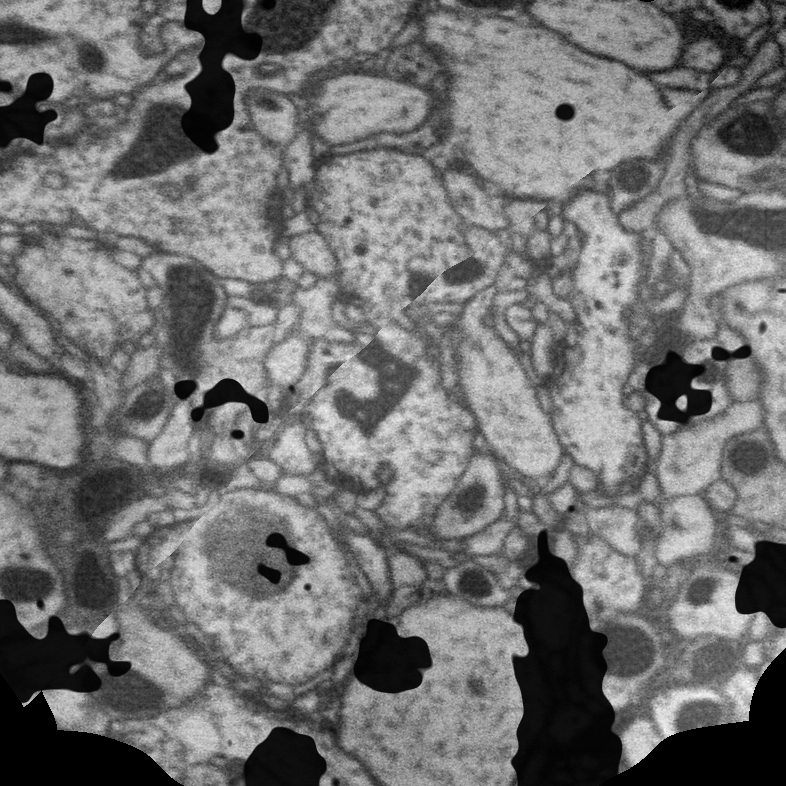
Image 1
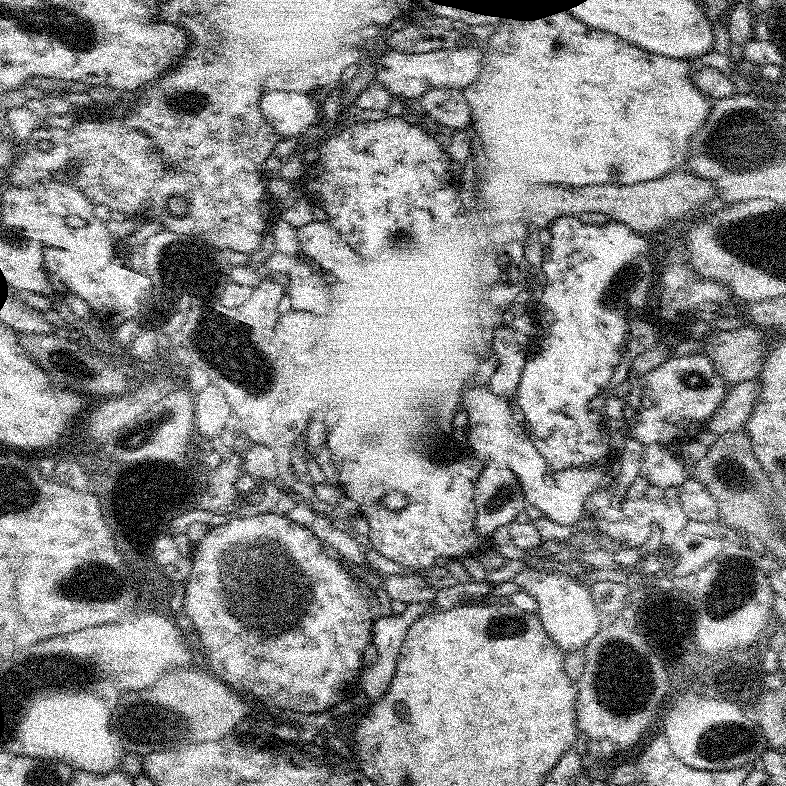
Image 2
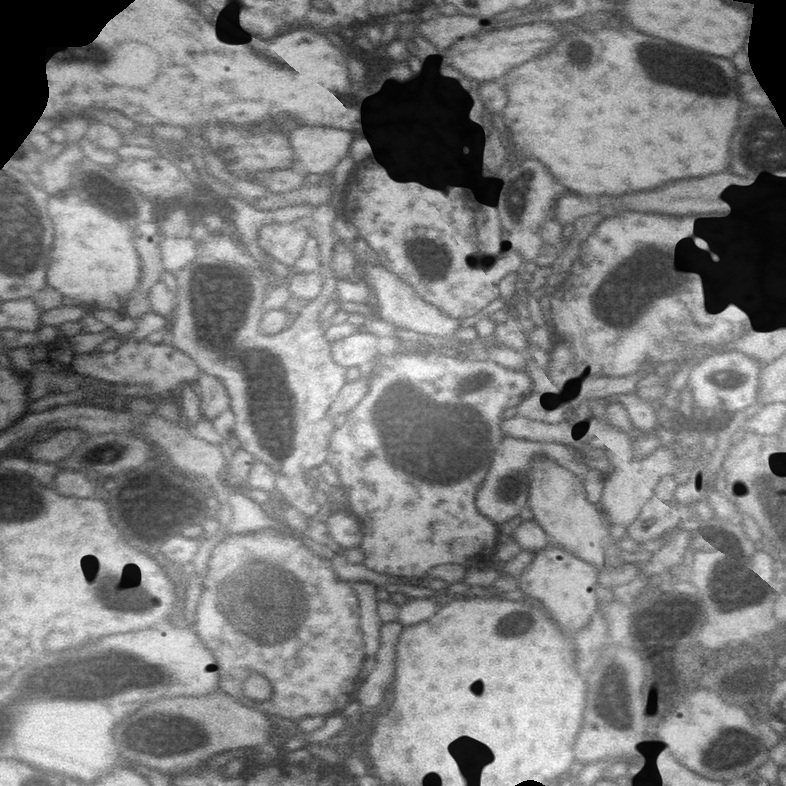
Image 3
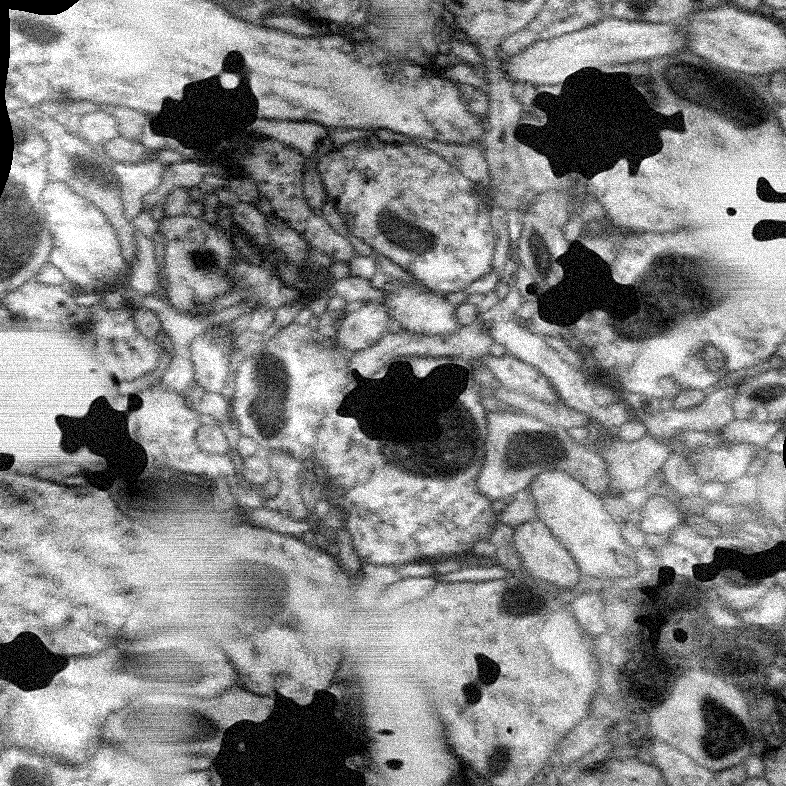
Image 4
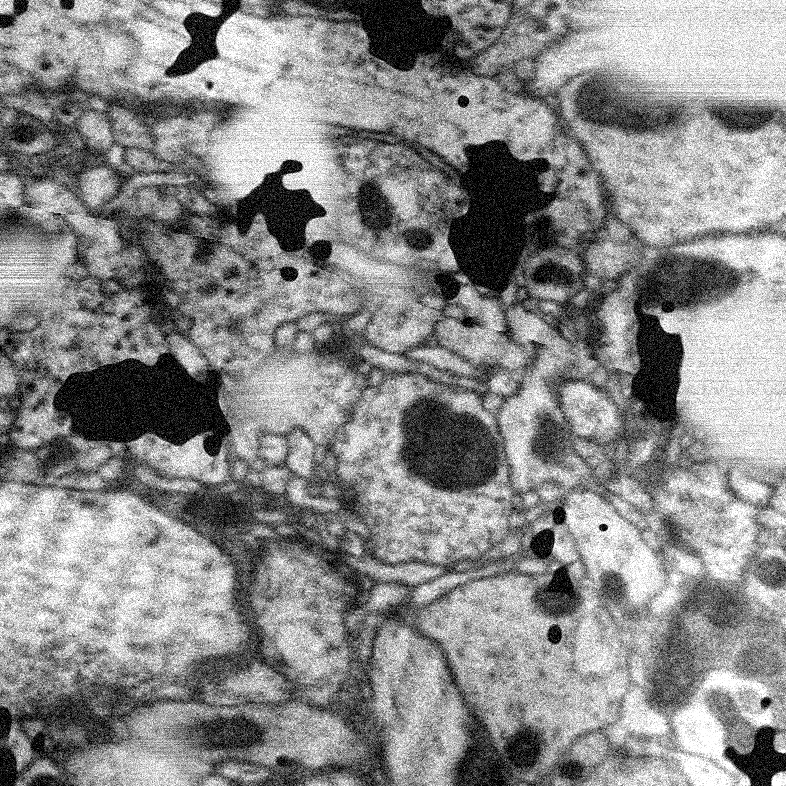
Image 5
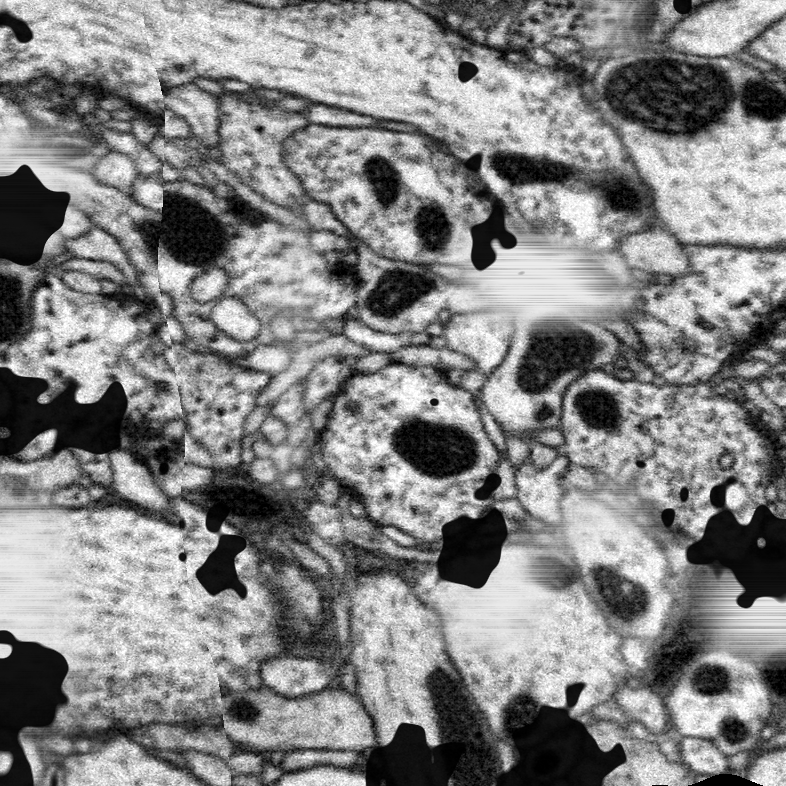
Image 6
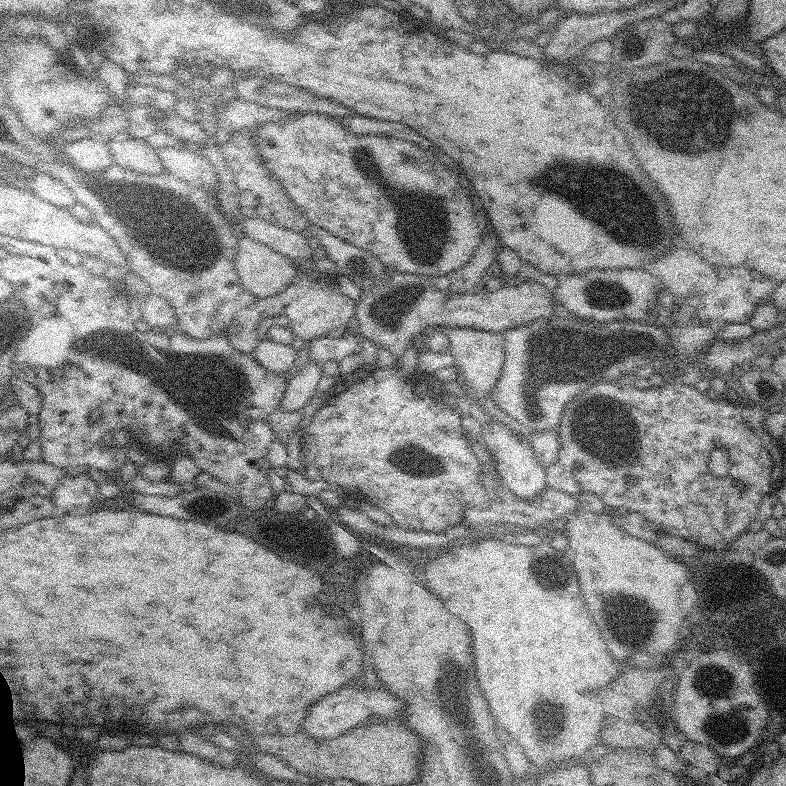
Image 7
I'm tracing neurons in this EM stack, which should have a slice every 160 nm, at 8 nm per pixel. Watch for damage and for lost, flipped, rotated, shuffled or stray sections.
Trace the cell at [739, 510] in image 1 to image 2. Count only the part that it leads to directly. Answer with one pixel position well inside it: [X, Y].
[747, 500]

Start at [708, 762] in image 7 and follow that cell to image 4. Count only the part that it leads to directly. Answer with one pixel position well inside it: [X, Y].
[686, 780]

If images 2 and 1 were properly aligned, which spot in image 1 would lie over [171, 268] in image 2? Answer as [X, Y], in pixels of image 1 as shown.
[176, 290]

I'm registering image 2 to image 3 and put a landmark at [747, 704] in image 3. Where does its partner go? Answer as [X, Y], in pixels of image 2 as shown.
[753, 699]

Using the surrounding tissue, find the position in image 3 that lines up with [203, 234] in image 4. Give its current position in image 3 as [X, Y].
[217, 248]

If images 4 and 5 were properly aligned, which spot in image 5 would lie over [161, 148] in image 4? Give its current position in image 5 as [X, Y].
[147, 145]

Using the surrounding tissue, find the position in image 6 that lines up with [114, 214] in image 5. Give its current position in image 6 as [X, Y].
[130, 232]

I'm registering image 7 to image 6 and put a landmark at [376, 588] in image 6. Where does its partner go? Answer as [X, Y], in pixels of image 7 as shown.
[392, 614]

